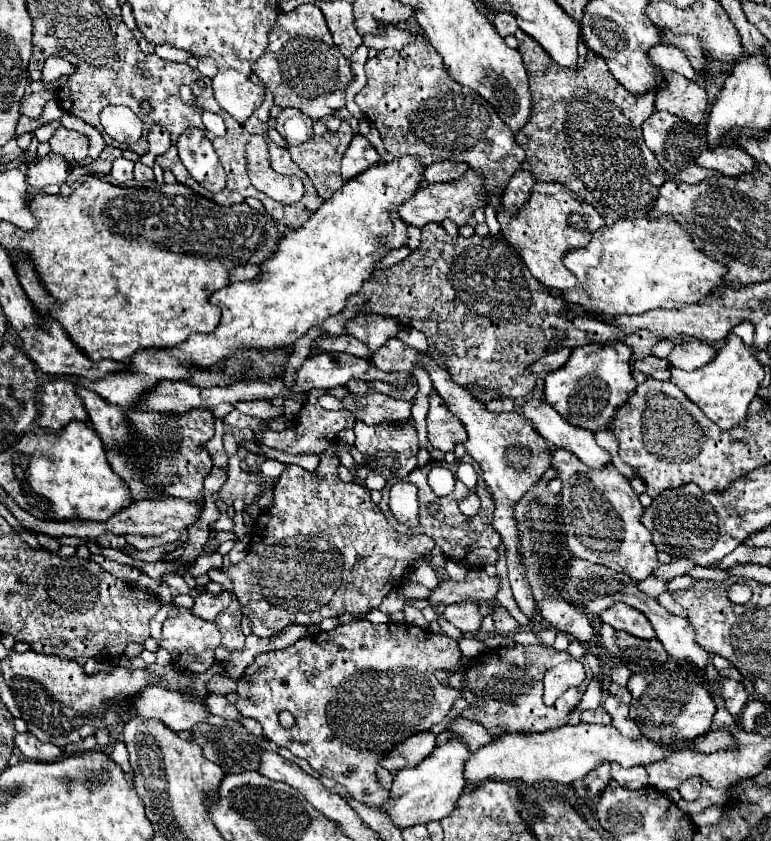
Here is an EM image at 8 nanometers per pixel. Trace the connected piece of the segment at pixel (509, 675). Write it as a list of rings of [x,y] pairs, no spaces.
[[[513,646],[513,648],[495,648],[495,650],[485,650],[479,656],[471,660],[471,664],[465,670],[465,690],[471,690],[477,700],[475,704],[469,704],[461,716],[477,722],[487,728],[487,732],[495,738],[505,732],[547,732],[555,730],[563,724],[567,724],[567,714],[575,710],[575,706],[581,702],[583,690],[588,686],[593,678],[588,672],[585,682],[579,688],[567,690],[553,708],[543,706],[541,696],[543,696],[543,676],[539,672],[546,672],[549,668],[571,660],[567,652],[557,652],[552,646]]]

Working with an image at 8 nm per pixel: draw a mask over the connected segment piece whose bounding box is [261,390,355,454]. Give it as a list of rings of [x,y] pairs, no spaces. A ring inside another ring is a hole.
[[[309,390],[307,392],[307,404],[303,406],[299,418],[297,418],[297,426],[295,428],[287,428],[283,432],[273,432],[273,430],[267,430],[263,432],[263,438],[261,438],[261,444],[263,446],[269,446],[269,448],[277,448],[277,450],[283,450],[283,452],[291,452],[291,454],[321,454],[331,442],[337,440],[337,434],[345,428],[353,428],[355,424],[355,418],[349,410],[325,410],[319,406],[319,398],[327,394],[325,390]]]

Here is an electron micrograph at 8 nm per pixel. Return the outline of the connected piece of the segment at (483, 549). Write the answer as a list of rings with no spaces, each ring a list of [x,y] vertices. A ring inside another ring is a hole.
[[[431,460],[429,464],[415,468],[415,470],[405,478],[407,482],[411,482],[411,484],[415,484],[415,486],[419,488],[419,526],[417,526],[417,534],[425,534],[425,536],[433,538],[435,544],[443,550],[443,554],[445,554],[447,558],[451,558],[451,560],[463,564],[465,568],[483,568],[483,566],[487,566],[487,564],[495,564],[497,558],[499,558],[499,552],[497,552],[497,550],[499,550],[499,542],[501,542],[501,540],[499,540],[499,534],[497,534],[497,532],[493,530],[493,526],[491,526],[491,522],[493,522],[493,512],[495,512],[495,502],[493,502],[493,498],[491,498],[491,492],[487,490],[487,484],[483,482],[483,476],[479,474],[477,496],[481,498],[481,512],[479,512],[475,518],[465,518],[465,516],[459,512],[459,502],[469,494],[469,490],[467,490],[467,486],[457,478],[457,466],[459,466],[459,462],[449,464],[443,462],[443,460],[439,460],[439,462]],[[433,466],[443,466],[443,468],[451,470],[455,478],[453,494],[443,496],[443,498],[437,498],[437,496],[433,494],[433,490],[431,490],[429,484],[427,484],[427,472],[429,472]],[[429,502],[439,502],[439,504],[441,504],[441,510],[439,510],[437,514],[433,514],[433,516],[427,512]]]

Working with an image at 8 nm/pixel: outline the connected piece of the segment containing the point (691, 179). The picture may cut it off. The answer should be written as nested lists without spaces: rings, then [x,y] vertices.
[[[691,164],[691,166],[687,166],[685,170],[681,170],[679,174],[675,174],[673,180],[687,182],[687,184],[697,184],[697,182],[701,182],[701,180],[705,180],[705,178],[711,178],[711,176],[717,176],[717,174],[719,174],[719,172],[715,172],[715,170],[707,170],[707,168],[701,168],[701,166]]]

